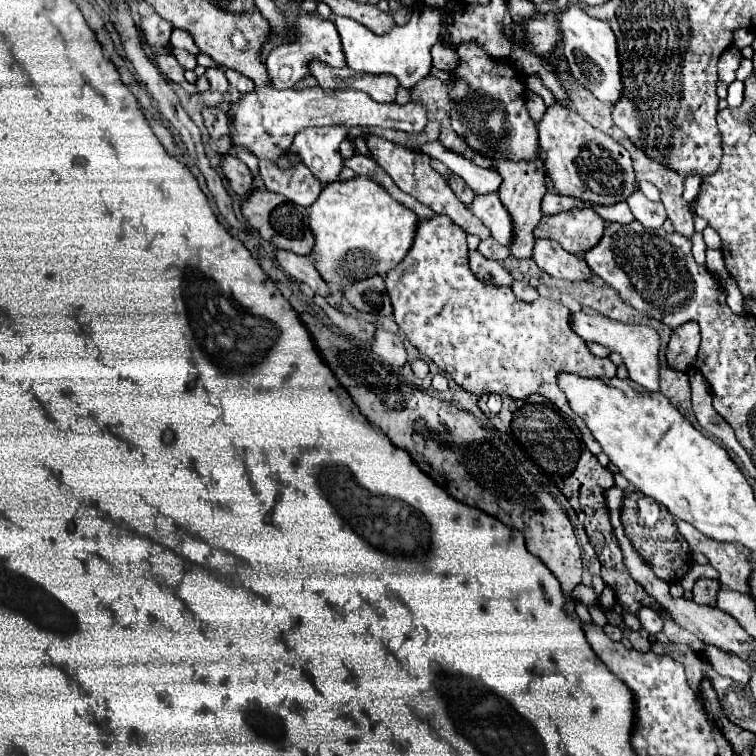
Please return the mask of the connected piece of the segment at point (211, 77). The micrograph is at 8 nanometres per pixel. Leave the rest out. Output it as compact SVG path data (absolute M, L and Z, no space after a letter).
M206 68L206 78L208 78L212 90L218 90L218 92L228 90L228 80L226 80L226 74L222 68Z

